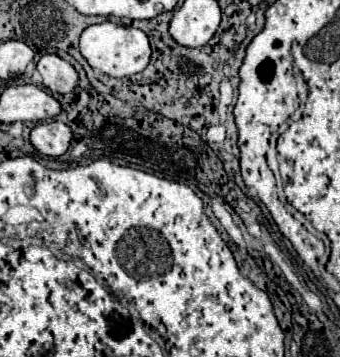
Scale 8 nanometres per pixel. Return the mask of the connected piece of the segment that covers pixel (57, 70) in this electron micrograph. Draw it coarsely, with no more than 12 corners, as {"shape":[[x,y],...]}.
{"shape":[[43,54],[37,70],[51,92],[69,94],[79,84],[75,68]]}

